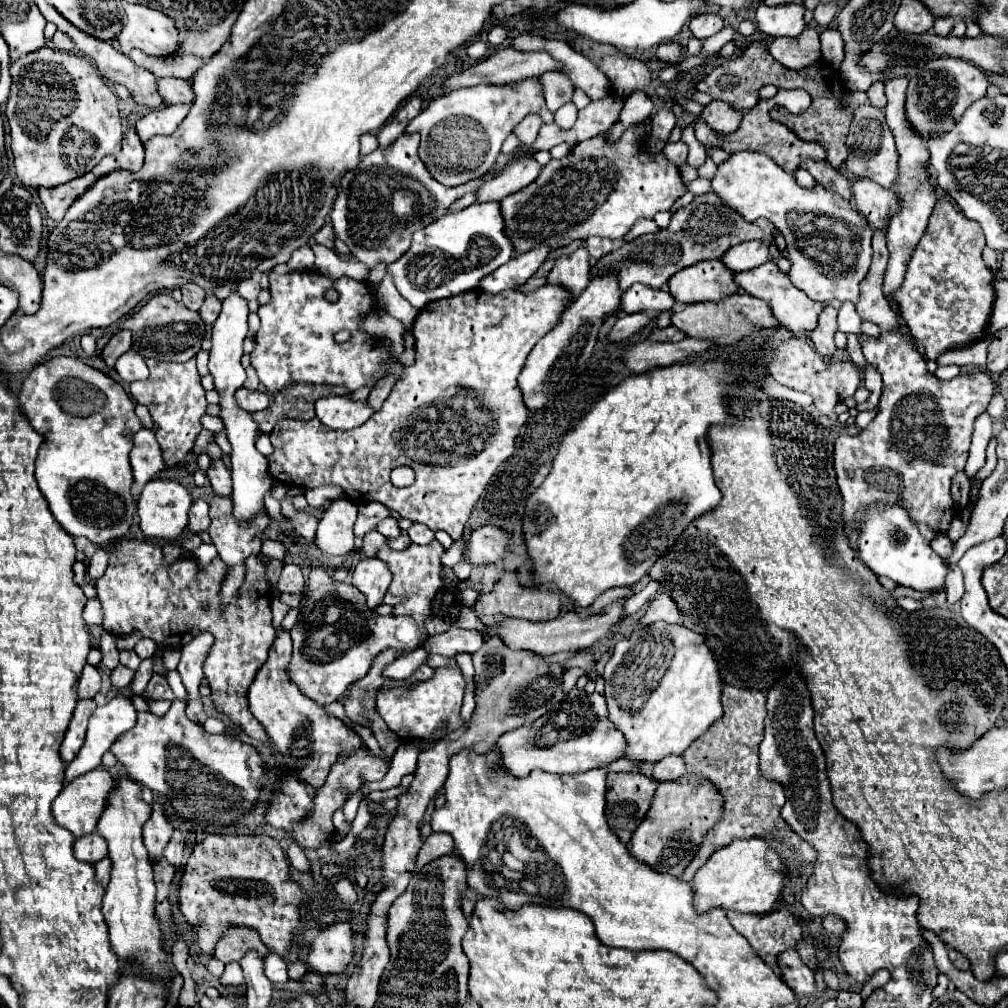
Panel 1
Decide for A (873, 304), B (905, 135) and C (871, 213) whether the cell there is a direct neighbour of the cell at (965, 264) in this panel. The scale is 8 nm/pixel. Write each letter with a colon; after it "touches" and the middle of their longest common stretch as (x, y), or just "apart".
A: touches (897, 312)
B: touches (913, 250)
C: apart

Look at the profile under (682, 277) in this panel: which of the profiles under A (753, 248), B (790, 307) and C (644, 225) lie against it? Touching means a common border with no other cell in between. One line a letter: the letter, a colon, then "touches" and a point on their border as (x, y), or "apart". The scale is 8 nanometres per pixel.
A: touches (726, 266)
B: touches (735, 280)
C: apart

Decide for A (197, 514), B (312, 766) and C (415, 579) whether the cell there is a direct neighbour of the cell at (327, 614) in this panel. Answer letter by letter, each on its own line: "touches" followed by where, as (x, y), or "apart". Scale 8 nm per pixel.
A: apart
B: touches (292, 681)
C: touches (410, 617)

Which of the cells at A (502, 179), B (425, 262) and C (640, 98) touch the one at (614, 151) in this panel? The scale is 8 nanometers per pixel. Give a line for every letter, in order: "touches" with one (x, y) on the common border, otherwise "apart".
A: touches (524, 187)
B: touches (504, 229)
C: touches (620, 135)

